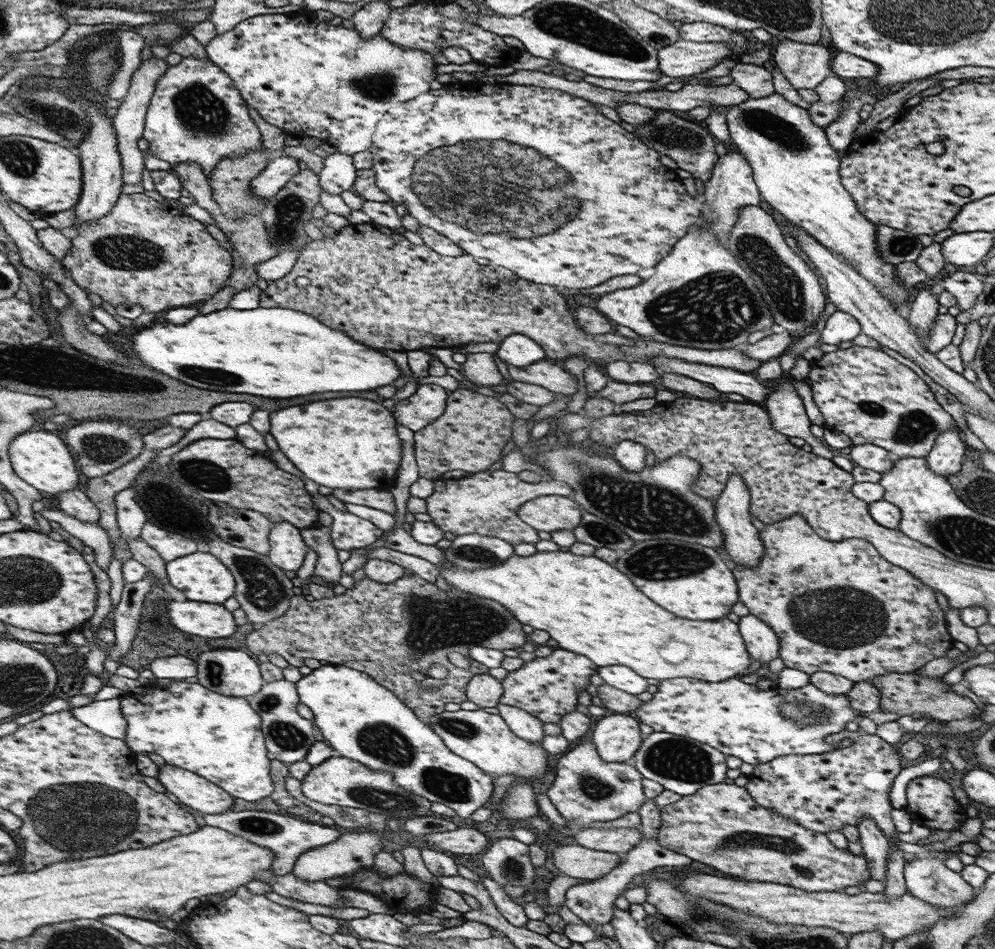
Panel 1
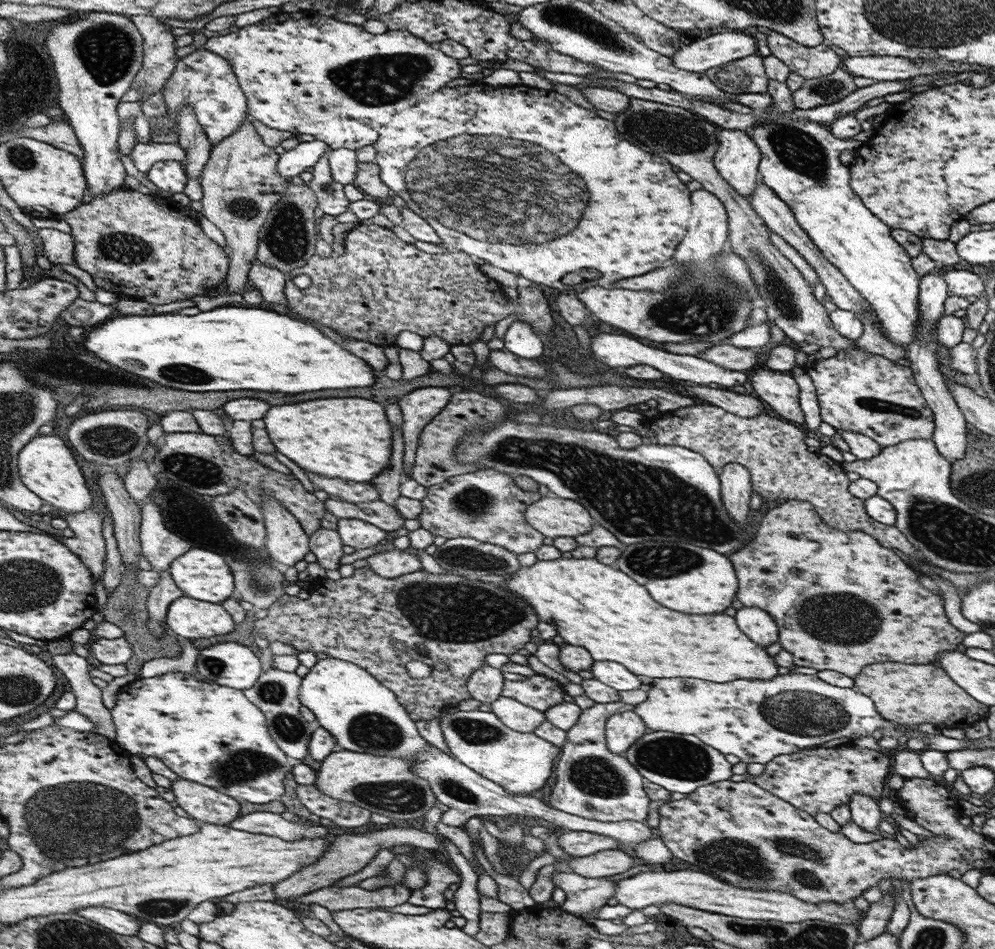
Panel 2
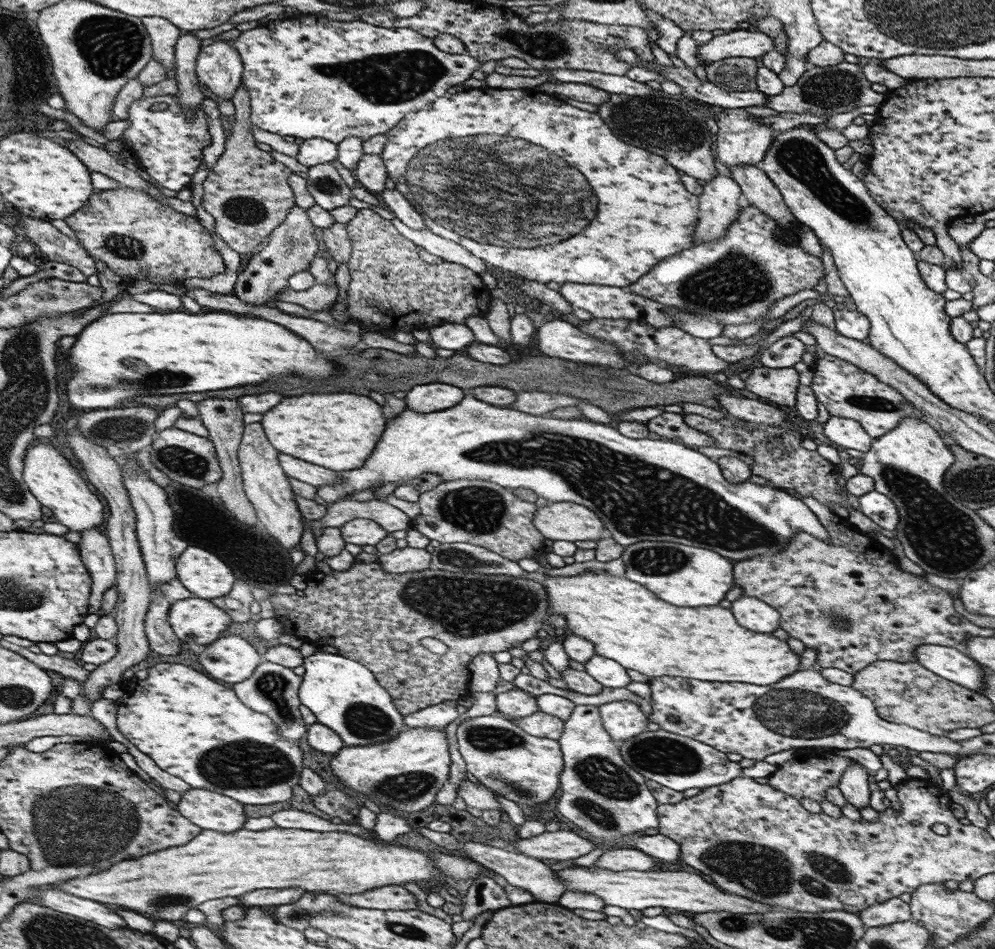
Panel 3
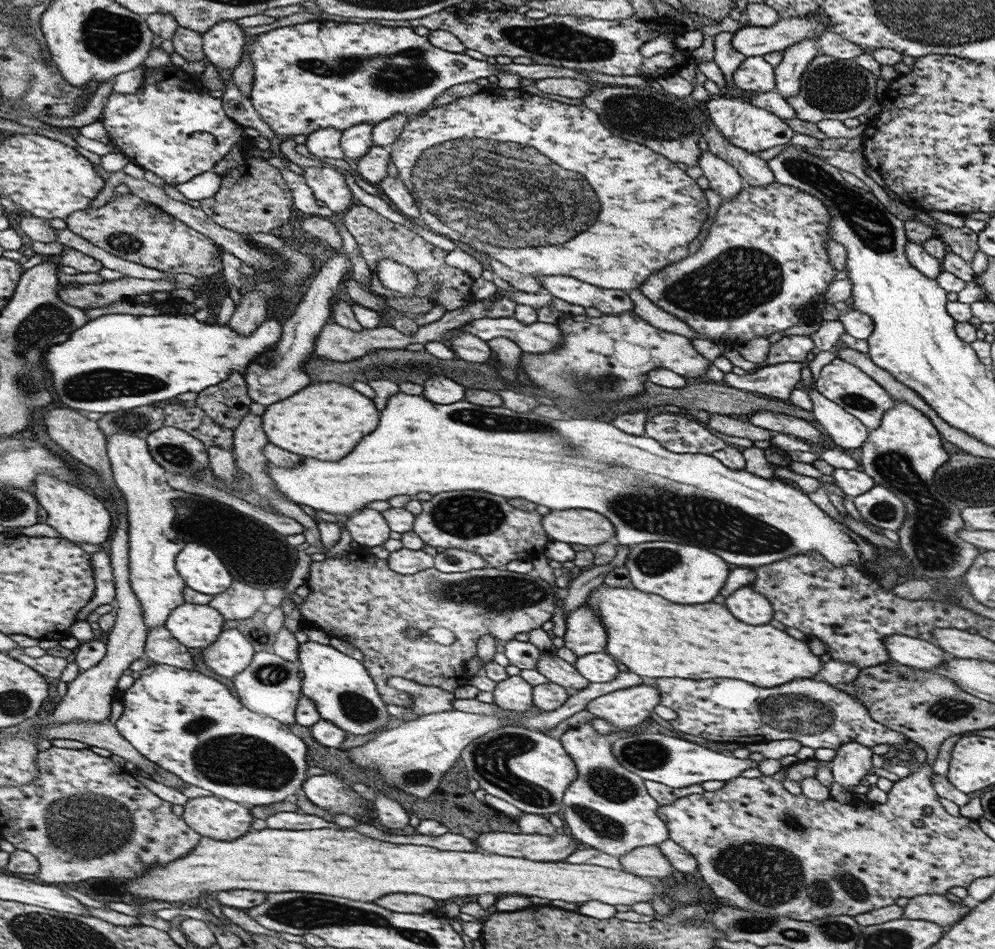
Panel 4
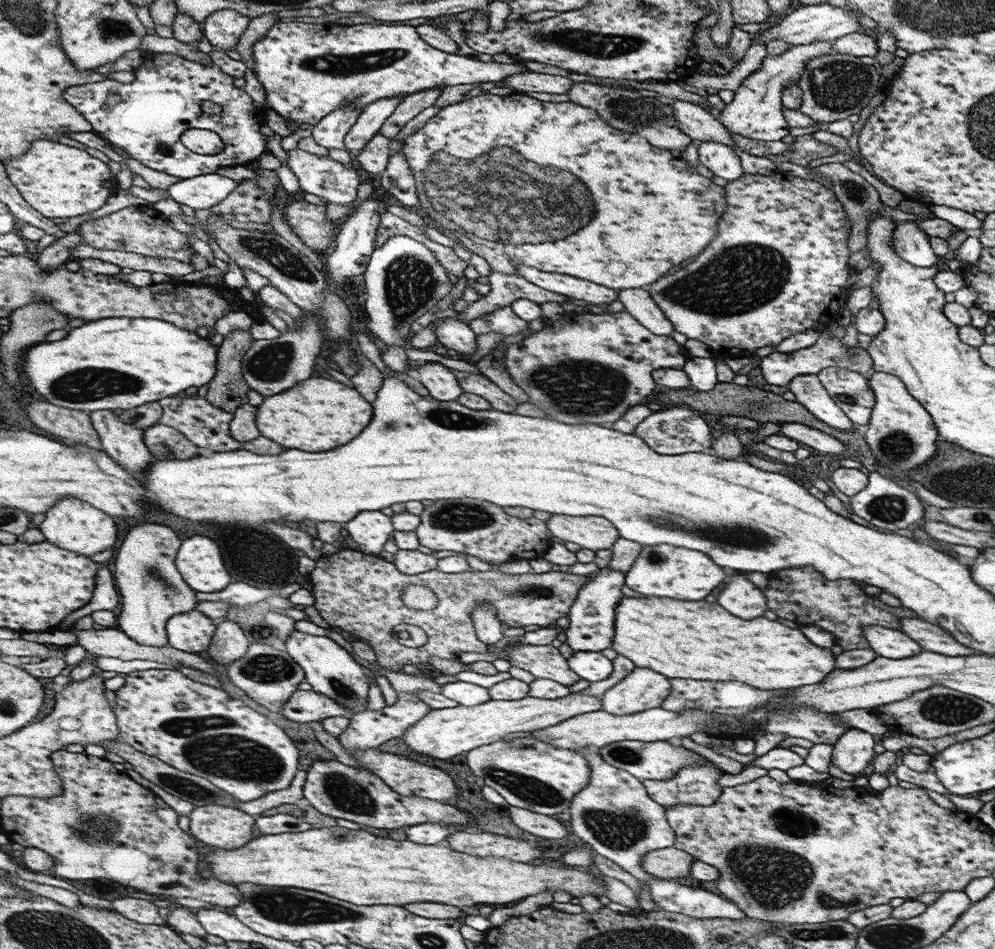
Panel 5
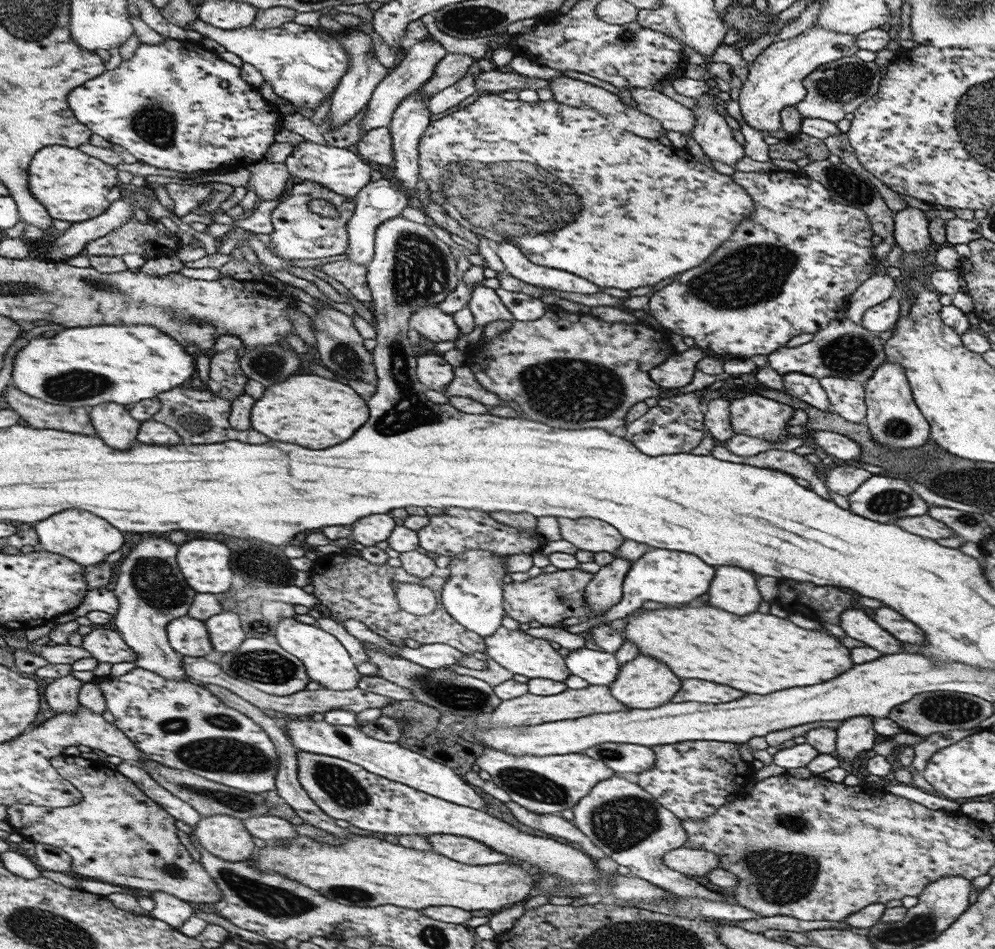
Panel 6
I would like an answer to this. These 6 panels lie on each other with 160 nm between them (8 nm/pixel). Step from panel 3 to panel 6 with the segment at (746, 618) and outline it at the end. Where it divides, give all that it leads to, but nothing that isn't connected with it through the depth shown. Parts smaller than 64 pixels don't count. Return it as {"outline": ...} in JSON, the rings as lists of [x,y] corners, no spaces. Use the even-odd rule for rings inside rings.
{"outline":[[[722,566],[720,572],[716,572],[716,580],[712,580],[712,592],[708,592],[708,596],[712,606],[738,616],[750,614],[762,602],[754,574],[734,566]]]}

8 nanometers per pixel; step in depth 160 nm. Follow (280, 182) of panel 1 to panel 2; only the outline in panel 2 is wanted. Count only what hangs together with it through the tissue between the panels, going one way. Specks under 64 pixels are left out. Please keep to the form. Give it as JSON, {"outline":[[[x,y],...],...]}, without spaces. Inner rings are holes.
{"outline":[[[314,140],[302,142],[296,148],[285,151],[277,162],[279,175],[290,181],[293,176],[312,168],[328,147],[324,142]]]}

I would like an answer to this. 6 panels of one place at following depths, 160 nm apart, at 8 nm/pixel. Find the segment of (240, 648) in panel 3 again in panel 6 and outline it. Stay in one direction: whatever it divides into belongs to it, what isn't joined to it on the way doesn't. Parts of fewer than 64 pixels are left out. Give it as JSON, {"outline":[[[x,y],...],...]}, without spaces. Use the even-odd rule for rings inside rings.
{"outline":[[[230,610],[208,618],[208,620],[204,621],[204,625],[207,626],[215,650],[223,653],[236,650],[246,638],[246,634],[240,628],[238,614],[230,612]]]}

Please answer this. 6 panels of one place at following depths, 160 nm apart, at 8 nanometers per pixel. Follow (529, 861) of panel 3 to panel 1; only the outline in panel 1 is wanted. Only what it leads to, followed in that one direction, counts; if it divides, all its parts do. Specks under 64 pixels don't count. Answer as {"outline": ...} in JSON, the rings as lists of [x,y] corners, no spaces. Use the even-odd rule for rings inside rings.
{"outline":[[[647,799],[647,802],[643,804],[641,810],[637,812],[640,815],[642,830],[642,839],[640,844],[635,848],[632,848],[626,854],[623,854],[624,862],[617,867],[614,867],[607,875],[602,876],[599,880],[594,880],[584,884],[576,884],[572,888],[568,888],[566,892],[564,904],[570,908],[578,918],[581,918],[590,928],[594,929],[595,926],[600,926],[605,922],[611,922],[615,911],[614,901],[623,895],[626,891],[628,884],[635,882],[635,879],[639,878],[644,872],[653,871],[658,866],[677,866],[682,867],[684,865],[690,865],[692,859],[684,856],[678,852],[664,848],[658,844],[658,827],[661,824],[661,810],[652,801]]]}

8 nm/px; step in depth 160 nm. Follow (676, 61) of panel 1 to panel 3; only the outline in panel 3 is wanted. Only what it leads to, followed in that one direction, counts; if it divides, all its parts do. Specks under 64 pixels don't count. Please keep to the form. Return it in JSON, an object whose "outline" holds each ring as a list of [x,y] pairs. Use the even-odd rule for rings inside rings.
{"outline":[[[736,29],[716,33],[712,40],[698,48],[697,59],[700,64],[711,64],[730,57],[758,59],[763,54],[775,50],[775,40],[766,33]]]}

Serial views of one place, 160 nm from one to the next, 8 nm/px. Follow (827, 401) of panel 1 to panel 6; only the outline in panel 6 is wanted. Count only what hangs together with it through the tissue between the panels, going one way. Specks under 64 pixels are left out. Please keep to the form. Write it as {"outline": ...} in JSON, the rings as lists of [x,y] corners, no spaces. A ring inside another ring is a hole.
{"outline":[[[832,376],[820,379],[819,384],[827,392],[832,412],[848,422],[865,423],[867,416],[865,385]]]}

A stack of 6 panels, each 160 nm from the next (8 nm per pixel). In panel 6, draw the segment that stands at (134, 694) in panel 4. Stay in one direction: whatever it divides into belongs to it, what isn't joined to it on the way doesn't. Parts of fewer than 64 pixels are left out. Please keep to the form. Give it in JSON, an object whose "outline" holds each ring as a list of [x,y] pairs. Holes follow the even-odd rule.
{"outline":[[[134,668],[121,676],[96,677],[95,684],[106,701],[106,715],[147,759],[168,768],[190,771],[208,780],[249,793],[268,793],[275,790],[279,760],[276,746],[259,724],[238,710],[224,705],[204,686],[193,680],[168,680],[159,673]]]}

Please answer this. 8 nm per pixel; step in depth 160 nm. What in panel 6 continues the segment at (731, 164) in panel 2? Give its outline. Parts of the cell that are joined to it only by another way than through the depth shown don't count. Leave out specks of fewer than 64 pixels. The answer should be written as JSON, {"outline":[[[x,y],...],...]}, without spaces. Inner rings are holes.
{"outline":[[[812,25],[808,30],[801,32],[798,36],[771,43],[767,49],[764,49],[757,56],[752,62],[752,65],[749,65],[749,74],[746,82],[740,89],[738,102],[743,119],[754,128],[754,130],[759,130],[760,132],[774,132],[775,130],[780,130],[781,112],[787,106],[795,106],[806,96],[807,90],[803,85],[804,78],[811,72],[814,72],[819,66],[830,64],[835,60],[840,60],[840,58],[844,56],[855,55],[858,50],[857,35],[834,32],[820,25]]]}

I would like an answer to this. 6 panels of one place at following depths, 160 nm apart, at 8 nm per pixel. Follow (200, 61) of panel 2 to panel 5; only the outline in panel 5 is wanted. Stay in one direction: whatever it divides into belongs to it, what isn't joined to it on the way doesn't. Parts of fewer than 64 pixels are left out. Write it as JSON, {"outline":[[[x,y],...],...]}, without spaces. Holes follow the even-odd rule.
{"outline":[[[224,8],[204,19],[203,35],[214,46],[215,50],[234,50],[243,32],[250,26],[251,17],[232,8]]]}

